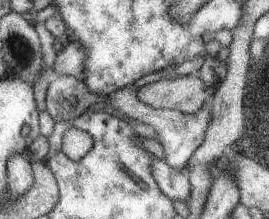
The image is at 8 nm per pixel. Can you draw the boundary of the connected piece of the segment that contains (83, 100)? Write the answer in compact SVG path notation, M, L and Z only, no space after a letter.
M60 75L49 84L46 94L46 110L55 122L68 122L82 116L86 110L99 107L104 98L96 95L80 79Z

